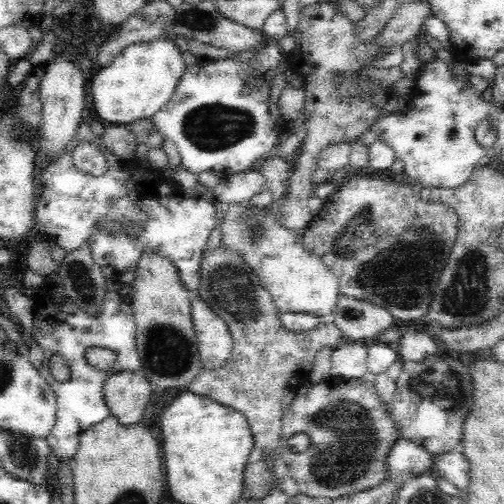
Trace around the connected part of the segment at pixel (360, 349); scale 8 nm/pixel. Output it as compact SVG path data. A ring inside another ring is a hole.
M354 342L334 350L332 354L332 378L344 378L348 382L360 380L368 372L368 344Z

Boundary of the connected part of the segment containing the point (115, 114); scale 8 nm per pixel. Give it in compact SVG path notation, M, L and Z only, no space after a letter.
M166 38L128 44L108 68L88 78L98 116L108 120L112 126L128 126L140 120L150 120L172 102L190 64L192 60L184 56L182 48Z

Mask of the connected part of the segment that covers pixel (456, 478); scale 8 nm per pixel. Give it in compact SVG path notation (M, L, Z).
M456 444L452 450L444 452L442 456L436 456L434 458L434 466L430 468L430 476L436 476L436 478L446 478L448 482L452 482L458 490L466 492L468 490L468 462L466 462L466 456L462 452L462 446Z

